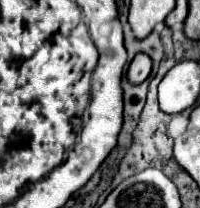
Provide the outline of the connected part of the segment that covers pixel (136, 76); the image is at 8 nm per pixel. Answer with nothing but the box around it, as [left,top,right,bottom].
[126,53,152,85]

